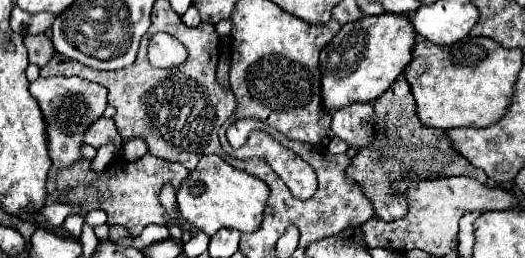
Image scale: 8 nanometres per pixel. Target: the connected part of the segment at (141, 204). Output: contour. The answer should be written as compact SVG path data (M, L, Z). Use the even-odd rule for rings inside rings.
M146 153L142 159L128 163L124 159L116 159L100 177L84 177L90 171L90 161L78 161L62 175L58 175L56 189L68 189L66 203L80 203L82 209L104 209L108 213L108 225L124 225L132 237L138 237L142 229L150 223L168 225L168 213L160 203L160 191L164 185L172 185L174 189L188 177L188 169L182 163L170 163ZM78 183L78 185L76 185Z

